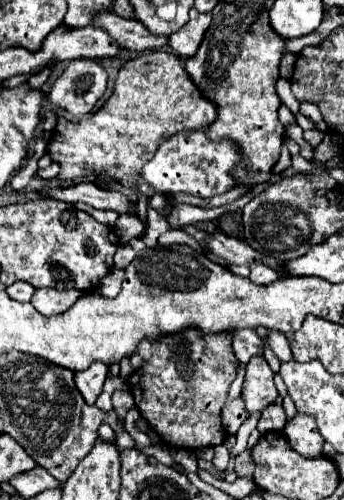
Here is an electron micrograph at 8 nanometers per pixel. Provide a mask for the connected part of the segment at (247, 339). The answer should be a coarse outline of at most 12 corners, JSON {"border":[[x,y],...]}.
{"border":[[234,330],[232,350],[240,364],[262,354],[254,330]]}

